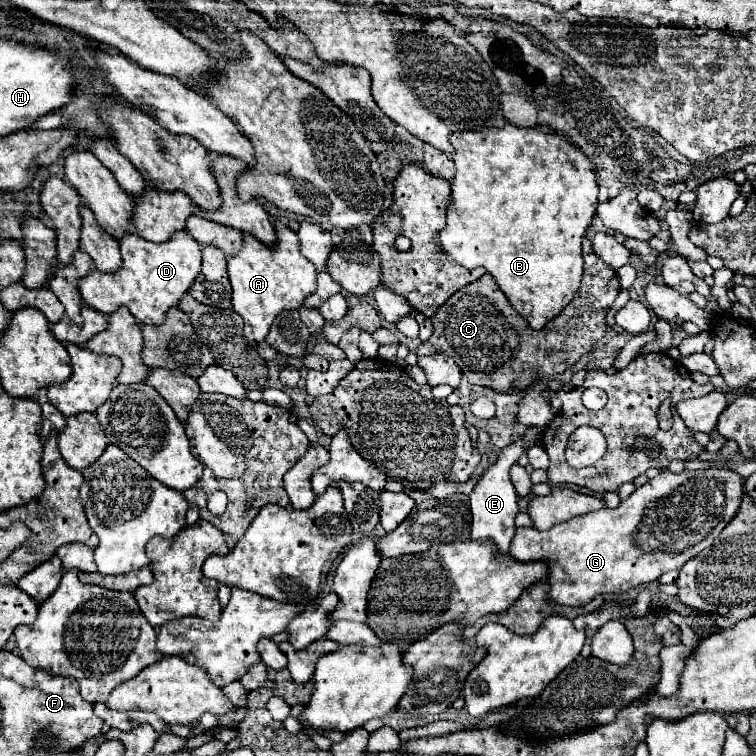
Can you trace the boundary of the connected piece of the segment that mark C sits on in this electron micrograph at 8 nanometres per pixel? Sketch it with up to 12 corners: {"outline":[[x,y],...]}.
{"outline":[[615,271],[584,274],[555,329],[533,331],[487,273],[437,309],[419,355],[521,393],[605,337]]}

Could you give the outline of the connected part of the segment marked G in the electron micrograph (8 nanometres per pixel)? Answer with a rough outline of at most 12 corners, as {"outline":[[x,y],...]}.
{"outline":[[729,469],[663,471],[615,509],[537,531],[549,601],[681,569],[741,505]]}

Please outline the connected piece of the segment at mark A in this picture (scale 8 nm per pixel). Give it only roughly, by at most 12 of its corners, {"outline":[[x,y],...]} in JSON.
{"outline":[[297,233],[277,247],[245,235],[227,261],[233,309],[249,345],[317,287]]}

